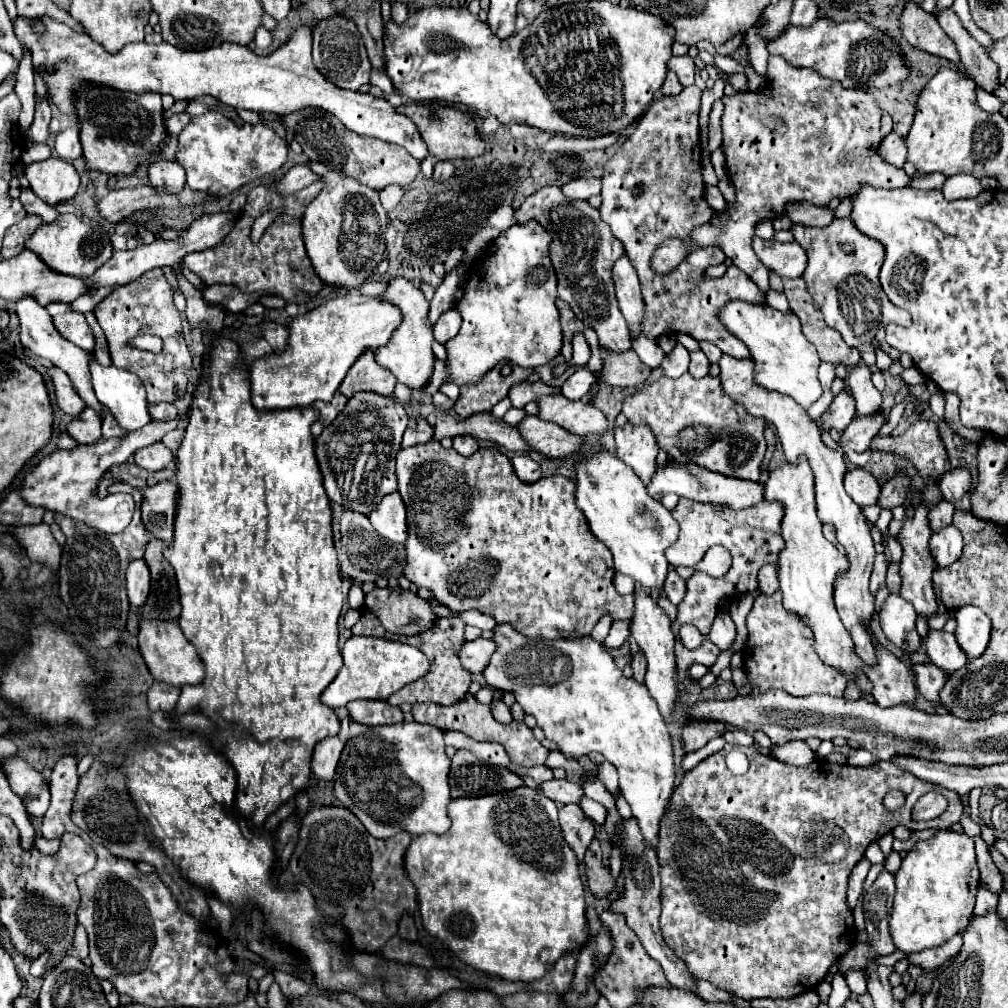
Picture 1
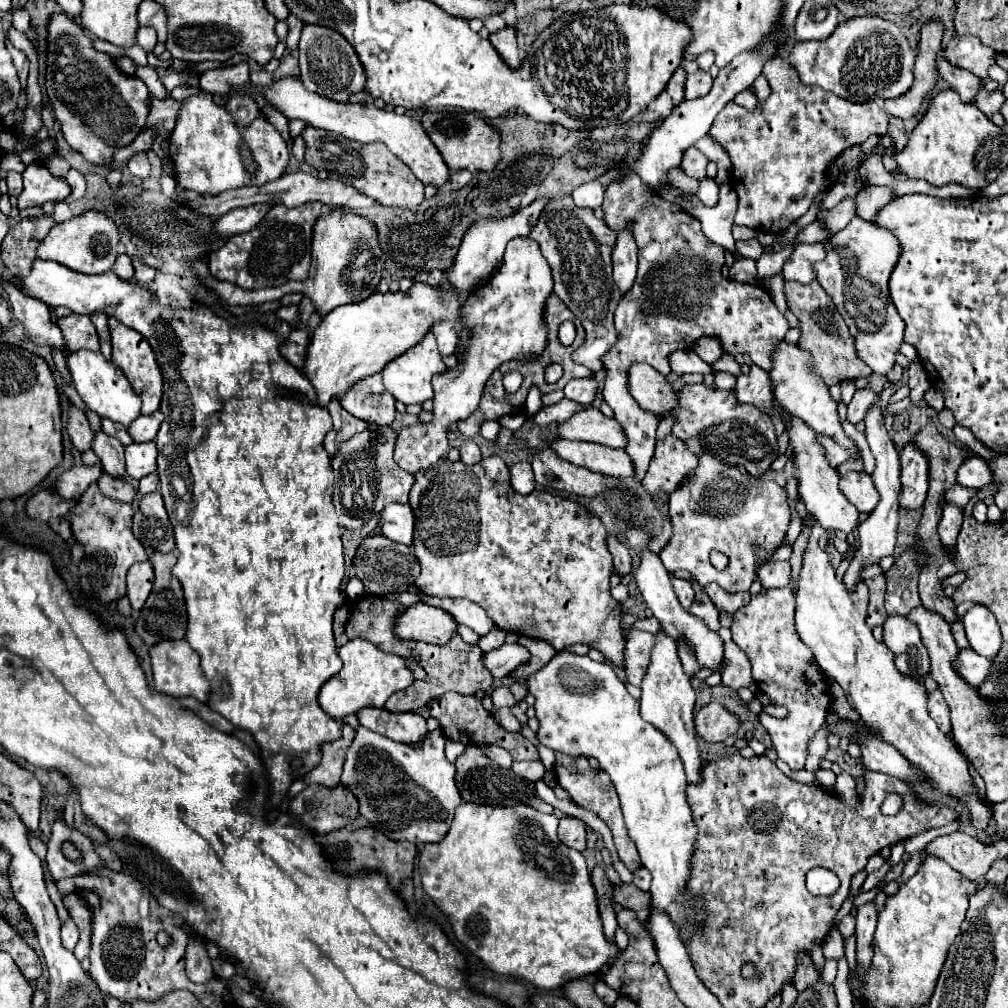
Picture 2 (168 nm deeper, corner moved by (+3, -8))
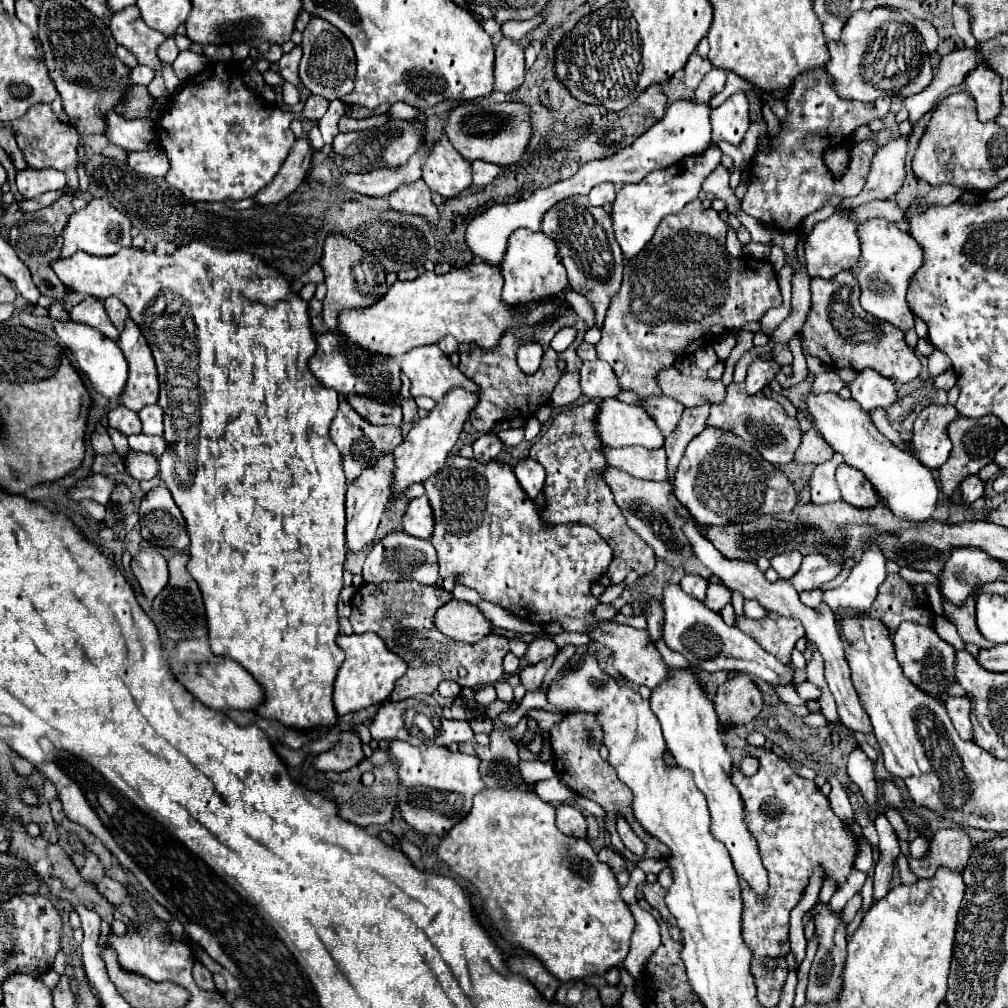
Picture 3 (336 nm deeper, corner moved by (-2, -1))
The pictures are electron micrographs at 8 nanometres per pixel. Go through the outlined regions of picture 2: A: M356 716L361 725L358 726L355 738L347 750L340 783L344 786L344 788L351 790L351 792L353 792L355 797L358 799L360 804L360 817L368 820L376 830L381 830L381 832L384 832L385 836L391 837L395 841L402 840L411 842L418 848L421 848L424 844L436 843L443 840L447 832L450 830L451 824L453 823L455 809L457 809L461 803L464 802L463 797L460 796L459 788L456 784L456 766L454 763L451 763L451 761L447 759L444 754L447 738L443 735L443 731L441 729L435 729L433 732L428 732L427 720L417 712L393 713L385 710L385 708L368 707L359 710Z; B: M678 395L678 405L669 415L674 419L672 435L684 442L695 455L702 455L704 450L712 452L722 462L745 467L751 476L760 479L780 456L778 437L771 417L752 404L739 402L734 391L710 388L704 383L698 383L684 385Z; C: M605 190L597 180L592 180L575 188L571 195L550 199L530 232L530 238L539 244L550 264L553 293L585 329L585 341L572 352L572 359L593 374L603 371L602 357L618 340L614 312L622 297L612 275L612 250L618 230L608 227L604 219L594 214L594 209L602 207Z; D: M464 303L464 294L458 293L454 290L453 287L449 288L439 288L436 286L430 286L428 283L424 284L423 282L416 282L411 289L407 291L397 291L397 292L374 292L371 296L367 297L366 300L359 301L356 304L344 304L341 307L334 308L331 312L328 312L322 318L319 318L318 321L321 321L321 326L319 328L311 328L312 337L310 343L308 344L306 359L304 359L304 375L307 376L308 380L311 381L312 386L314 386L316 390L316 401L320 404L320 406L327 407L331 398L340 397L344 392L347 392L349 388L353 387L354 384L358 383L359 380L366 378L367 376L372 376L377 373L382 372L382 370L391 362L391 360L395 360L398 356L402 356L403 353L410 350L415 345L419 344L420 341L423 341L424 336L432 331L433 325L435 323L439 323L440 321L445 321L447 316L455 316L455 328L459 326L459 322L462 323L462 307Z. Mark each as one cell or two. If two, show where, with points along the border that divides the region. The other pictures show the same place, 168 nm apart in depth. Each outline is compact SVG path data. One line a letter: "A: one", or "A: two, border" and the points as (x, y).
A: two, border (360, 726), (362, 725), (403, 743), (414, 743), (422, 739), (429, 732)
B: one
C: two, border (570, 195), (572, 200), (580, 207), (593, 209)
D: one

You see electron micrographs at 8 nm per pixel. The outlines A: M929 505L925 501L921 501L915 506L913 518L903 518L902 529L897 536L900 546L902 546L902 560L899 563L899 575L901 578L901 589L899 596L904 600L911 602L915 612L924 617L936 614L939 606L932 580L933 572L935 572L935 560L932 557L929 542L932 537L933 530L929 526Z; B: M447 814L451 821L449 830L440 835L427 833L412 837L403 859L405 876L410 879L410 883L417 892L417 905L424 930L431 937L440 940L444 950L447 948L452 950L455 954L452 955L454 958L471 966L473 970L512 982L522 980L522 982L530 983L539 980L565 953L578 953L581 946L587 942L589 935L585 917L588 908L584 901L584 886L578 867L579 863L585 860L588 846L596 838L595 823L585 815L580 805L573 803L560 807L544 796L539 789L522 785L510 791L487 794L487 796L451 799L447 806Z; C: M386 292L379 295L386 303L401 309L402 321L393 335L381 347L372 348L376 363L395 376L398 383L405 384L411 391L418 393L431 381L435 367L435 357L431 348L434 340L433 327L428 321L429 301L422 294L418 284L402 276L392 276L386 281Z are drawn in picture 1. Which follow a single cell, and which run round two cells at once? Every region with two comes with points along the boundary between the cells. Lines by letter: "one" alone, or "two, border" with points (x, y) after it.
A: one
B: two, border (560, 807), (558, 809), (558, 822), (561, 834), (579, 862)
C: one

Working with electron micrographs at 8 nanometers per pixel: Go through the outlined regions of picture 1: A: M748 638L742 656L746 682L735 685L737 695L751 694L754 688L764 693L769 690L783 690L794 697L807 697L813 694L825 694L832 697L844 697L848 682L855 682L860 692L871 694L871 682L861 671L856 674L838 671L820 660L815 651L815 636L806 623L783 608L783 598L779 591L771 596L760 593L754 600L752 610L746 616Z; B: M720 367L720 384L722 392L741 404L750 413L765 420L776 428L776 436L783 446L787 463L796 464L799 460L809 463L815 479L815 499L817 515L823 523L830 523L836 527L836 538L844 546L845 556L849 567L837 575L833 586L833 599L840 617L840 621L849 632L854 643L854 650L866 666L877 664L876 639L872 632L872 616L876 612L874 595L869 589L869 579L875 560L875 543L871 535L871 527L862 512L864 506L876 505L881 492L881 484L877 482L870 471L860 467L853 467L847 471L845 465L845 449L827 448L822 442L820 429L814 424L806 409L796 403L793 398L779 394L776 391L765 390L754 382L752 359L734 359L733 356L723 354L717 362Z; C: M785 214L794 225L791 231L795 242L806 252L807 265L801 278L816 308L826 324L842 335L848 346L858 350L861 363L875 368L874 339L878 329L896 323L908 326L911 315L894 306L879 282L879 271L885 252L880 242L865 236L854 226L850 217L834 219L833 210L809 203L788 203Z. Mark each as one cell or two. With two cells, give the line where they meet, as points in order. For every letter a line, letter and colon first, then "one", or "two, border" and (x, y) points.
A: one
B: two, border (847, 471), (842, 481), (844, 489), (860, 509)
C: two, border (834, 219), (828, 225), (821, 227), (794, 225)

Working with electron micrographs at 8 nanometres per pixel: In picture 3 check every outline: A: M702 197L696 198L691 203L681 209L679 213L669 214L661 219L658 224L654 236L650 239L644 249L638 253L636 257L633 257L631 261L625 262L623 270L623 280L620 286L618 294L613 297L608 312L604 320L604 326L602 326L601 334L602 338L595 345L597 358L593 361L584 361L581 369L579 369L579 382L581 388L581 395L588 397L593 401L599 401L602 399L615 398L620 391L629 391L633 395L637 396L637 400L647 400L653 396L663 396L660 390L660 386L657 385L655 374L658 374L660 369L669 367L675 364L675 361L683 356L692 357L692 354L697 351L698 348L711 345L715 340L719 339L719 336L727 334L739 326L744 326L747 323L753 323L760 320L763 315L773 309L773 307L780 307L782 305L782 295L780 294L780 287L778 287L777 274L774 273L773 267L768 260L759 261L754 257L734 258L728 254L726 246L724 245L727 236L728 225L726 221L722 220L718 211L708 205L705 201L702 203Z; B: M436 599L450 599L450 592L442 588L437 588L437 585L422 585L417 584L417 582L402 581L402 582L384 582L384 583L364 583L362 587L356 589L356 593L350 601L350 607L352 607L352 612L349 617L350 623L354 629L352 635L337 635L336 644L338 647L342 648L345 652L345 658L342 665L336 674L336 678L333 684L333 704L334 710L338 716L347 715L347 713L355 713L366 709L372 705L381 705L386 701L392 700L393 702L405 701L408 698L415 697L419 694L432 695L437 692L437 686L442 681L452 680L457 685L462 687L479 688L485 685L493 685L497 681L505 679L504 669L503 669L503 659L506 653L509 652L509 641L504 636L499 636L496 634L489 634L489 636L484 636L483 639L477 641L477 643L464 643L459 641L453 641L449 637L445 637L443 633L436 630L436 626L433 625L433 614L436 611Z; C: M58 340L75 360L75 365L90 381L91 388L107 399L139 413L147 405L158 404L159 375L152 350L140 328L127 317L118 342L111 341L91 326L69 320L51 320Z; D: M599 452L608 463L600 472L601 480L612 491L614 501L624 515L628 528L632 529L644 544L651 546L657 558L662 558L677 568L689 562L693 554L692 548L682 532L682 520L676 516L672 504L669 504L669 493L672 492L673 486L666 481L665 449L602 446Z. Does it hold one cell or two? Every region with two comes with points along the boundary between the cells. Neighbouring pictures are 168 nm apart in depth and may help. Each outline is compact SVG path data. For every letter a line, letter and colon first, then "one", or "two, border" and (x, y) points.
A: two, border (596, 358), (603, 360), (611, 368), (615, 374), (617, 385), (621, 389)
B: two, border (354, 633), (374, 632), (407, 664), (407, 671), (395, 683), (390, 693), (390, 699)
C: two, border (117, 342), (117, 346), (121, 350), (128, 366), (127, 381), (118, 402)
D: two, border (608, 466), (623, 469), (630, 475), (638, 478), (665, 481)

